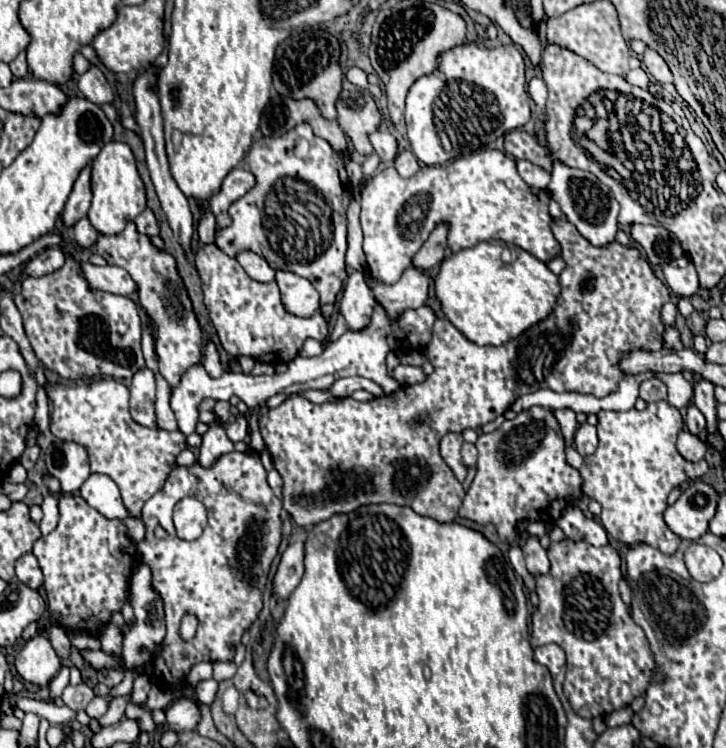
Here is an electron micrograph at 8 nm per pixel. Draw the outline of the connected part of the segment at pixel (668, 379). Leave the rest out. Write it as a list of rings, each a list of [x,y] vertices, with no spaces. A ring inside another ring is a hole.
[[[656,373],[656,377],[666,383],[666,387],[668,387],[668,399],[672,399],[674,407],[682,409],[682,407],[690,405],[692,385],[682,377],[682,373],[670,373],[670,375]]]

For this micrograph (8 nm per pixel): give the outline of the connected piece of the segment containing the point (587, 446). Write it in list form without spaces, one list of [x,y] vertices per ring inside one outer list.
[[[582,423],[582,425],[578,425],[576,435],[574,435],[574,445],[576,445],[576,451],[578,451],[582,457],[594,453],[596,447],[598,447],[596,427],[590,425],[590,423]]]

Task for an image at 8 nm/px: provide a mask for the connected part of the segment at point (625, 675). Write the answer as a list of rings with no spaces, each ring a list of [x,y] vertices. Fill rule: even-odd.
[[[570,539],[552,541],[548,559],[550,573],[536,575],[540,601],[532,611],[530,645],[534,649],[546,643],[560,645],[568,657],[564,693],[572,709],[586,719],[608,717],[618,707],[642,697],[650,683],[662,683],[666,675],[658,671],[642,627],[634,623],[628,605],[618,593],[622,571],[620,555],[614,547],[594,547]]]

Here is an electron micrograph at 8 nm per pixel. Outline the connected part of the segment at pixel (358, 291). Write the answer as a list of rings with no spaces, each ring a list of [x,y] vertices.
[[[352,273],[346,281],[342,301],[340,301],[340,313],[346,319],[348,329],[366,329],[370,325],[370,313],[374,311],[374,297],[368,289],[362,273]]]

